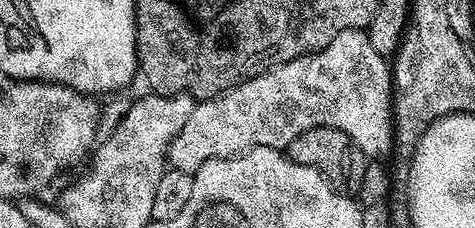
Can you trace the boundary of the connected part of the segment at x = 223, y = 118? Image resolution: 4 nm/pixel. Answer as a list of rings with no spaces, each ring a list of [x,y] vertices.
[[[346,30],[325,48],[312,54],[302,54],[299,58],[275,66],[271,70],[245,80],[239,86],[231,86],[223,94],[196,101],[189,121],[173,136],[169,144],[167,160],[172,170],[194,174],[214,158],[229,158],[253,146],[268,146],[274,150],[283,150],[301,132],[318,126],[337,128],[361,148],[361,152],[372,159],[379,160],[383,153],[393,146],[393,70],[388,59],[378,54],[370,44],[367,30]]]

